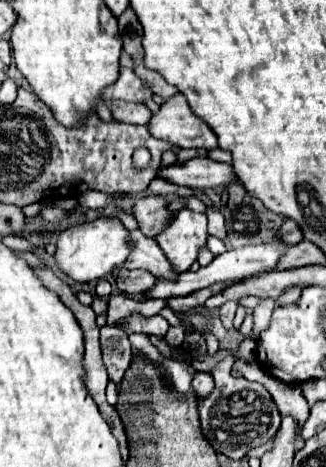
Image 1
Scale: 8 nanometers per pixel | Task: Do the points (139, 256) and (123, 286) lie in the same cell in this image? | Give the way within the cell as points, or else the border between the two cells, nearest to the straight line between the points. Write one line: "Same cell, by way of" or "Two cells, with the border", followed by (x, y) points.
Two cells, with the border (116, 280), (118, 279), (118, 276), (121, 274), (122, 270), (137, 269), (147, 270), (148, 272), (151, 272), (157, 279)

